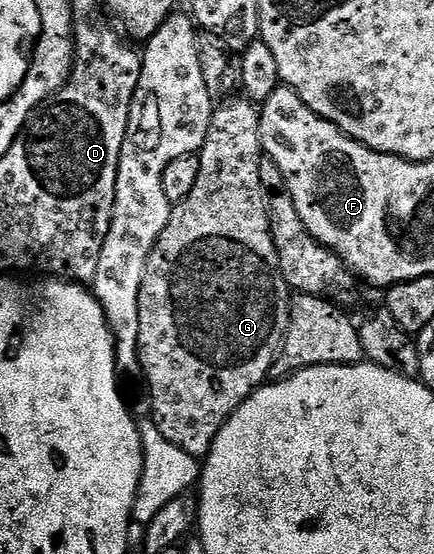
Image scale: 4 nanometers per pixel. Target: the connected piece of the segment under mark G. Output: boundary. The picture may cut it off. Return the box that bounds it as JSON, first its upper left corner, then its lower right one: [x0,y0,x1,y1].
[138,99,290,459]

